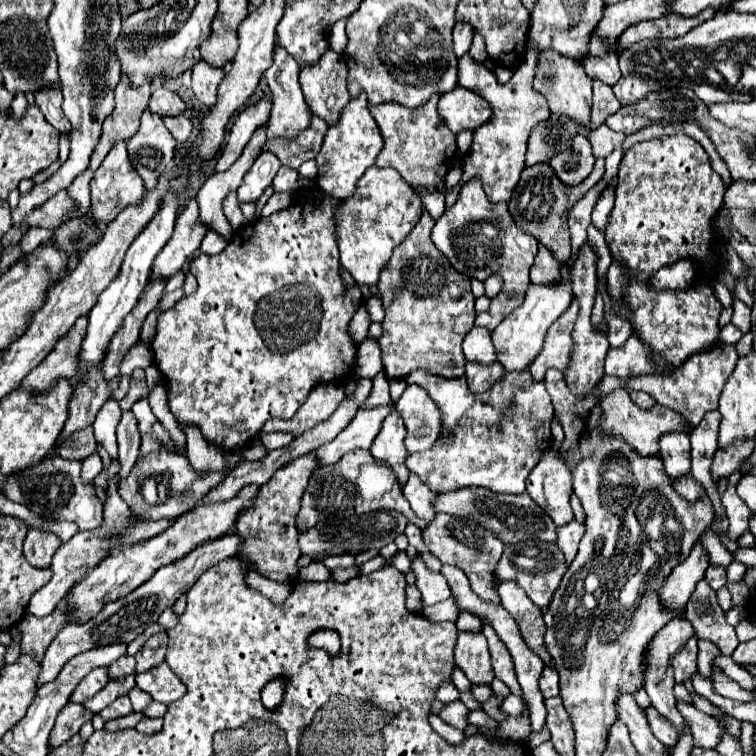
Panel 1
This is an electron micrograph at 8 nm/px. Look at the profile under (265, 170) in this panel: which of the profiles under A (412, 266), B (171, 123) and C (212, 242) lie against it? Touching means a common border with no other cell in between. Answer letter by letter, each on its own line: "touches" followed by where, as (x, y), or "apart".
A: apart
B: apart
C: apart

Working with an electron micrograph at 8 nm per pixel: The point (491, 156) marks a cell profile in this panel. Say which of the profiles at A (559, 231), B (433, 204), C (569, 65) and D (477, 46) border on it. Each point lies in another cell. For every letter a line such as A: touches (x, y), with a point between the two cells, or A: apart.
A: touches (517, 183)
B: touches (445, 198)
C: touches (535, 88)
D: touches (473, 58)

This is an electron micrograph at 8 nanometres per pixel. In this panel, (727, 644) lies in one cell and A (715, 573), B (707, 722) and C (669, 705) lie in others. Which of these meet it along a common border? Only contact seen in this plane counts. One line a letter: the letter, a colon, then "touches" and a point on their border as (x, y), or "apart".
A: touches (709, 584)
B: apart
C: touches (690, 624)

